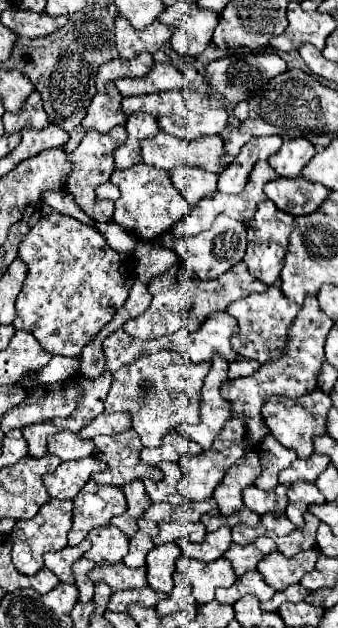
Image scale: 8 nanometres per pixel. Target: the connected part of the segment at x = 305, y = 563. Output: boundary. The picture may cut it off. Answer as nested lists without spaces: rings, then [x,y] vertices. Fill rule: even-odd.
[[[307,549],[297,553],[297,557],[285,557],[283,553],[273,551],[267,557],[261,557],[257,569],[263,573],[265,581],[275,587],[275,591],[283,591],[289,585],[299,583],[303,575],[311,573],[319,555],[319,549]]]

